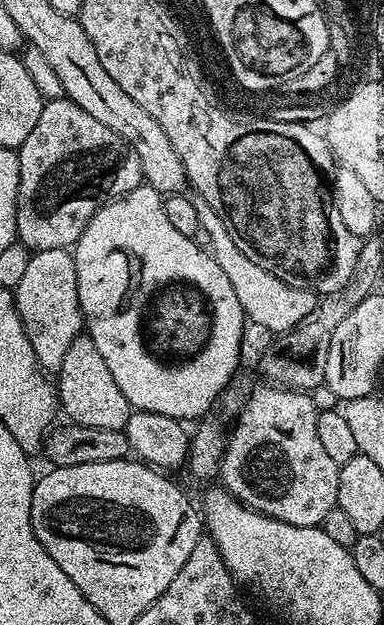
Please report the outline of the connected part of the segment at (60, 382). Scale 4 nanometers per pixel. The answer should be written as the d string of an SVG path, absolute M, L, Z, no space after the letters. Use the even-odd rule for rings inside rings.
M79 334L72 346L68 346L68 354L64 354L64 362L60 362L56 373L56 395L69 423L92 426L96 430L125 429L132 411L128 398L124 398L124 390L116 386L108 362L104 362L89 334Z

